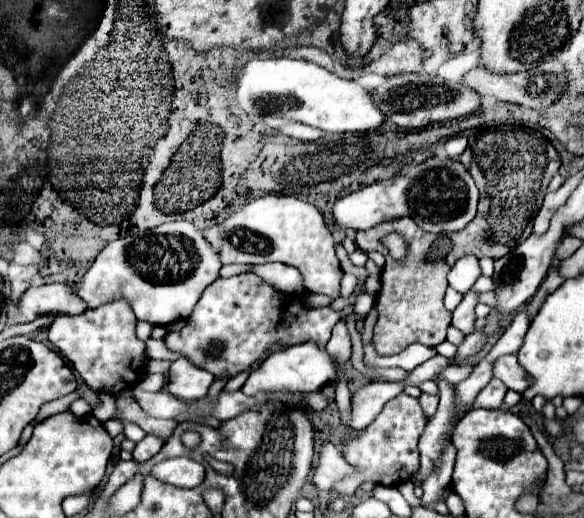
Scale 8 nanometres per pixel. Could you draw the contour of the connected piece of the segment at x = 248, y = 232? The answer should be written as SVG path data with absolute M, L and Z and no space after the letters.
M260 196L236 210L222 224L208 228L204 236L214 248L218 248L218 252L222 252L224 264L284 262L300 270L302 284L308 292L326 294L330 298L340 296L340 280L344 272L336 258L334 238L326 228L322 214L296 196Z

